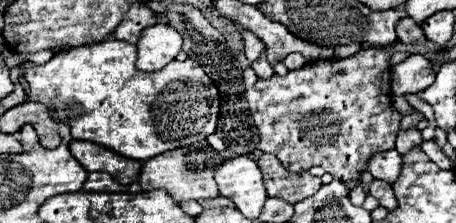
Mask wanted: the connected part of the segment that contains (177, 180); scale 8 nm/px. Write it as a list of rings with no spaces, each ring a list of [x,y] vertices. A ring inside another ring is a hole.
[[[202,143],[175,148],[175,150],[163,152],[155,158],[147,160],[141,168],[139,182],[141,182],[143,190],[165,190],[165,192],[169,192],[169,196],[175,202],[215,198],[215,196],[219,196],[219,190],[217,190],[217,184],[213,180],[213,172],[215,172],[215,168],[219,168],[221,162],[223,162],[223,158],[219,156],[219,152],[211,150],[209,146]]]

